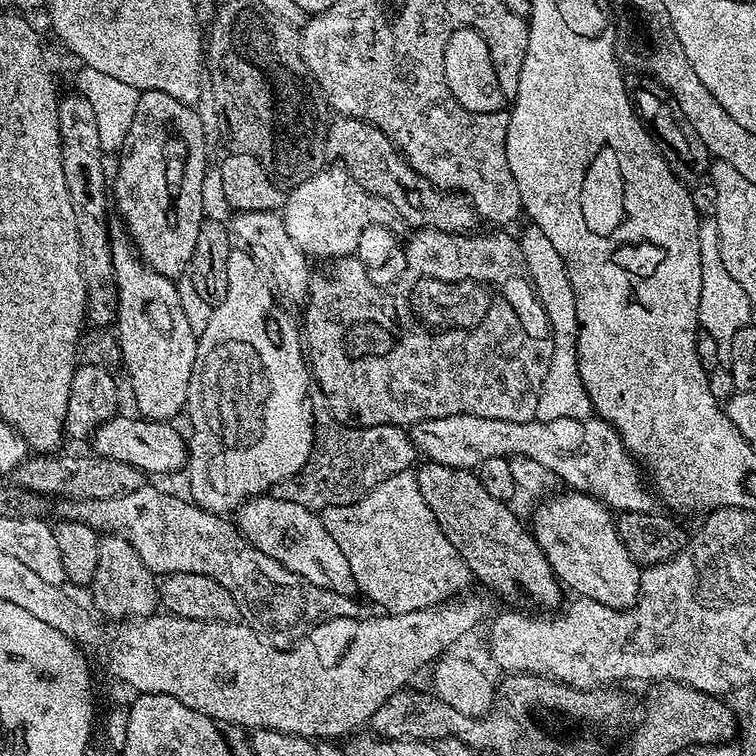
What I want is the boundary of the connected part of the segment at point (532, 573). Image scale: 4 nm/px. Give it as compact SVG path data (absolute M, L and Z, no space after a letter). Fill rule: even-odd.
M431 462L421 463L419 468L415 478L426 506L430 506L442 534L446 534L450 546L454 546L475 579L477 576L486 587L513 600L516 606L523 602L524 592L540 610L552 610L556 603L561 603L561 585L525 521L523 524L505 501L490 498L475 471Z

